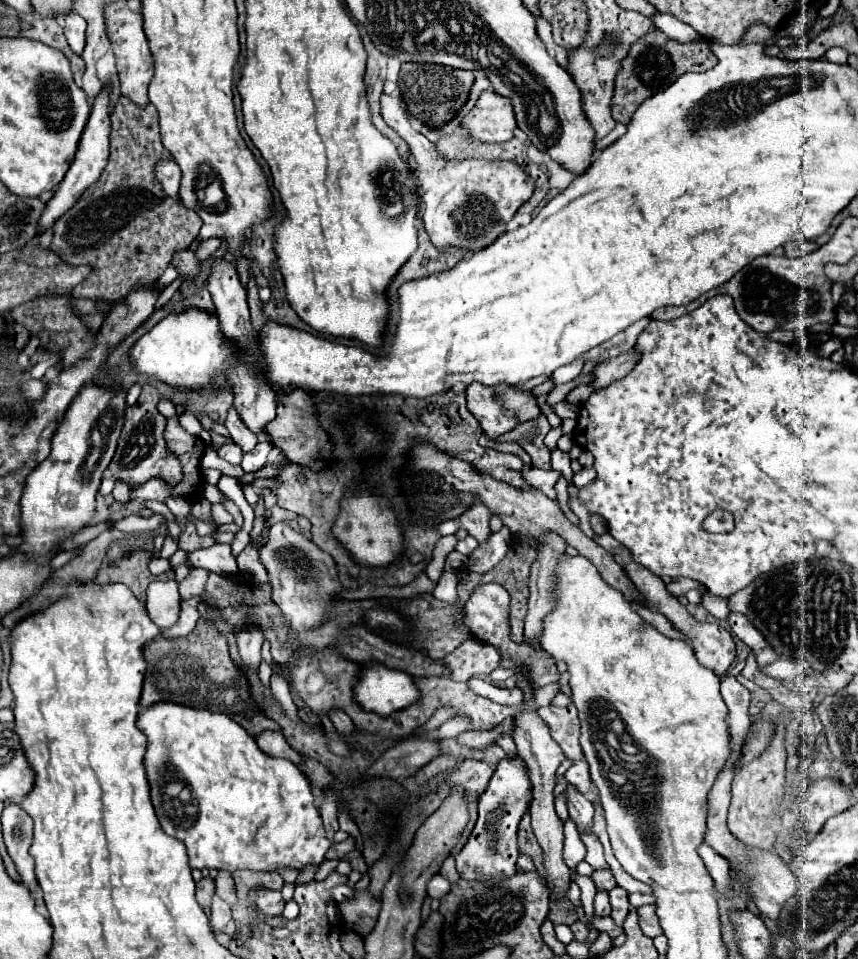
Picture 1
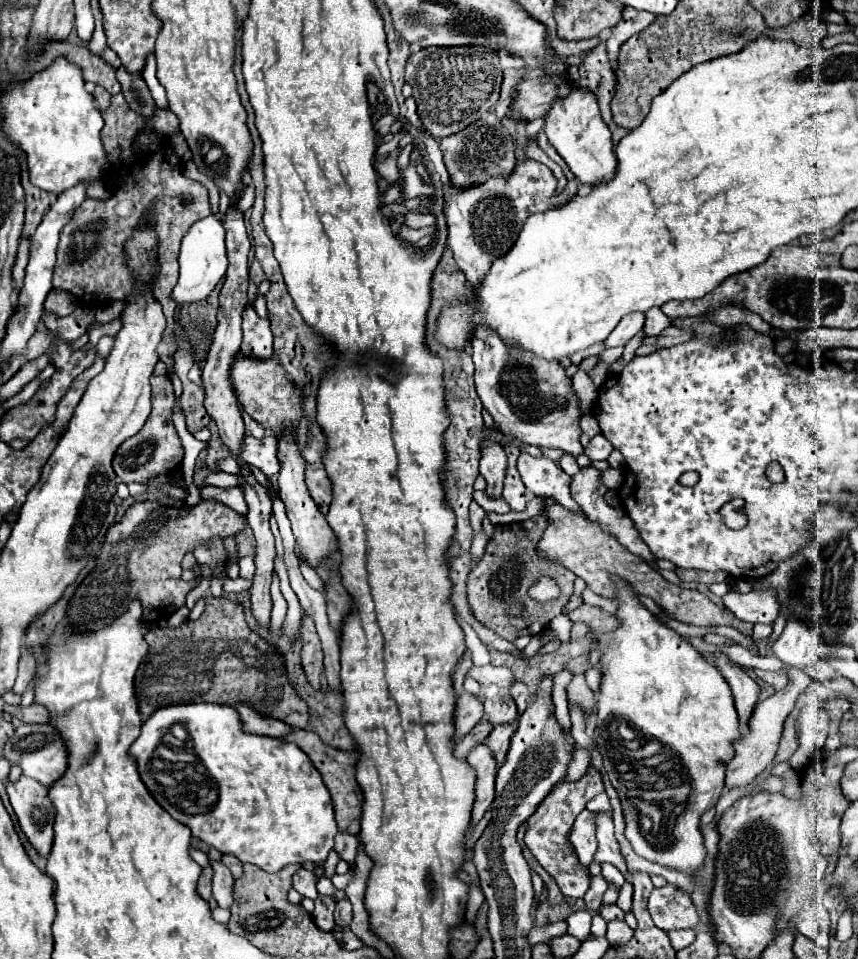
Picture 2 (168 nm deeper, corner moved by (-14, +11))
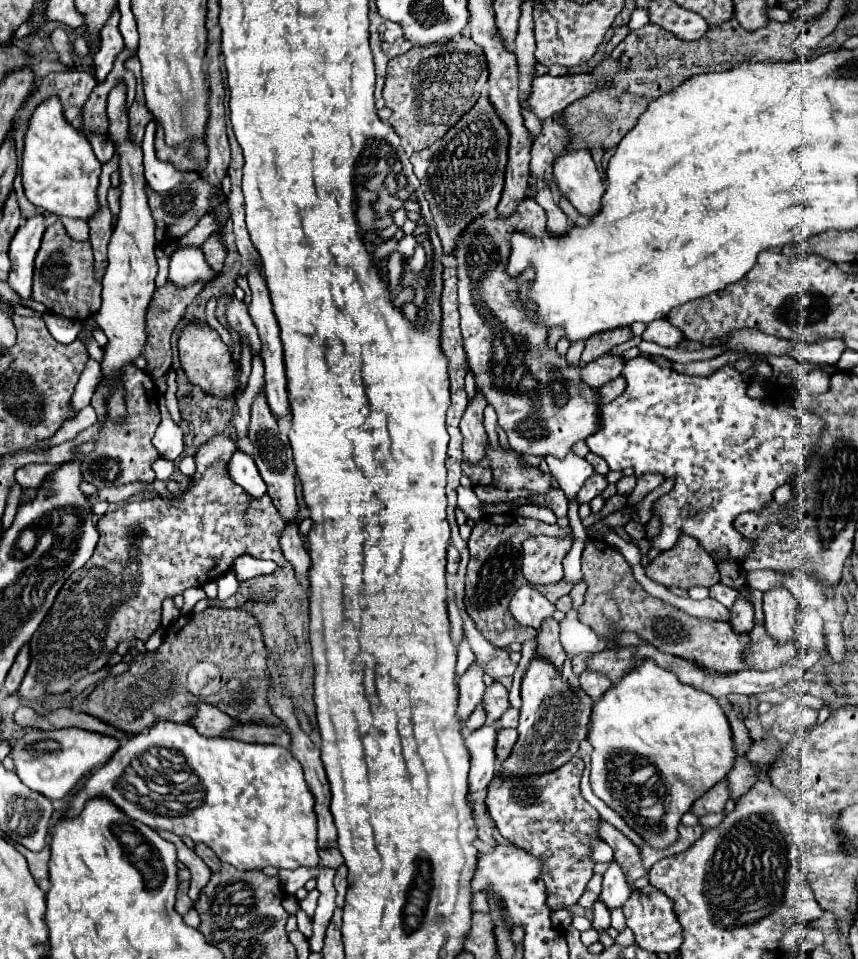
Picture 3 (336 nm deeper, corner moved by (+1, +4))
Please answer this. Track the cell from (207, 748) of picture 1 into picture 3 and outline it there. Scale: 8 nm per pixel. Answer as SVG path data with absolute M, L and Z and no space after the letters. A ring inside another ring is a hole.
M158 722L156 726L132 736L128 740L128 744L122 744L118 748L118 752L112 756L112 760L104 766L100 766L94 774L90 774L86 778L86 782L76 790L76 798L72 798L68 812L64 814L66 818L76 818L82 810L84 804L92 798L106 798L110 800L114 806L118 806L124 814L128 814L128 818L138 820L146 826L152 828L162 828L168 832L174 832L176 836L190 836L194 842L204 842L206 846L210 846L216 856L222 862L232 864L238 870L260 870L266 866L274 866L274 868L300 868L300 866L316 866L318 864L318 846L316 846L316 812L314 812L314 794L310 792L304 774L302 774L302 766L300 762L290 754L290 750L276 746L276 744L246 744L246 742L232 742L232 738L206 738L196 734L196 728L192 724L172 724L172 722Z

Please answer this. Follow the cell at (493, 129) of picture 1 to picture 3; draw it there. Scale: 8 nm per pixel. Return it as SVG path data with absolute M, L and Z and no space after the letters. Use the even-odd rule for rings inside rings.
M590 72L584 74L564 74L564 76L536 76L532 82L532 94L528 98L528 104L532 106L532 112L546 120L558 112L562 112L572 102L592 94L594 90L602 90L612 86L612 78L596 78Z

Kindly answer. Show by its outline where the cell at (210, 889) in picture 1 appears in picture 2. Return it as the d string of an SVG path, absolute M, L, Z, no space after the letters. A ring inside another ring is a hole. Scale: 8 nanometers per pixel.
M207 865L207 867L203 869L203 873L201 873L201 877L199 877L199 885L197 885L197 893L199 893L205 901L211 899L211 879L213 879L213 869L211 869L211 865Z

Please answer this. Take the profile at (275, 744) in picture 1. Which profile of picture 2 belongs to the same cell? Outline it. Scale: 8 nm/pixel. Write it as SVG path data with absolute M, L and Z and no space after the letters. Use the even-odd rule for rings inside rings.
M237 707L237 711L243 719L243 729L249 733L283 739L285 735L289 735L293 731L291 727L287 727L287 723L279 723L279 719L271 719L271 717L261 717L259 713L251 711L249 707Z

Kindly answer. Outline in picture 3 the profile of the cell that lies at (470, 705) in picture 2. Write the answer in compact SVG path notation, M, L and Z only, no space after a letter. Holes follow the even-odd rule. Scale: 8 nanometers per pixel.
M472 664L460 678L458 678L458 688L460 688L460 702L458 702L458 716L460 720L466 720L472 710L482 702L484 696L484 666L482 664Z

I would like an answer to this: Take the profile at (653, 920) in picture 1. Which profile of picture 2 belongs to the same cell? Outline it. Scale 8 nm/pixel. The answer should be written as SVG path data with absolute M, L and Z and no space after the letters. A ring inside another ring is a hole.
M673 885L653 889L649 895L647 909L653 917L653 923L663 931L685 929L691 925L695 929L699 923L695 905L691 903L689 895Z

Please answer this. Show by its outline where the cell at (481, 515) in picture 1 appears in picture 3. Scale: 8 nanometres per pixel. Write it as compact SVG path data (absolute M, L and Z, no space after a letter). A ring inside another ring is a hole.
M476 392L460 420L460 432L464 436L464 460L468 462L478 462L484 456L488 440L488 434L482 426L484 408L486 408L486 398L482 392Z

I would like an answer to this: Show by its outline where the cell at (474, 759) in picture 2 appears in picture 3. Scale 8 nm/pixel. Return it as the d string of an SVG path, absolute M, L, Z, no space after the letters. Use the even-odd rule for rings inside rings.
M484 724L482 728L466 736L466 746L470 750L470 794L484 790L492 774L496 774L496 732L498 724Z

